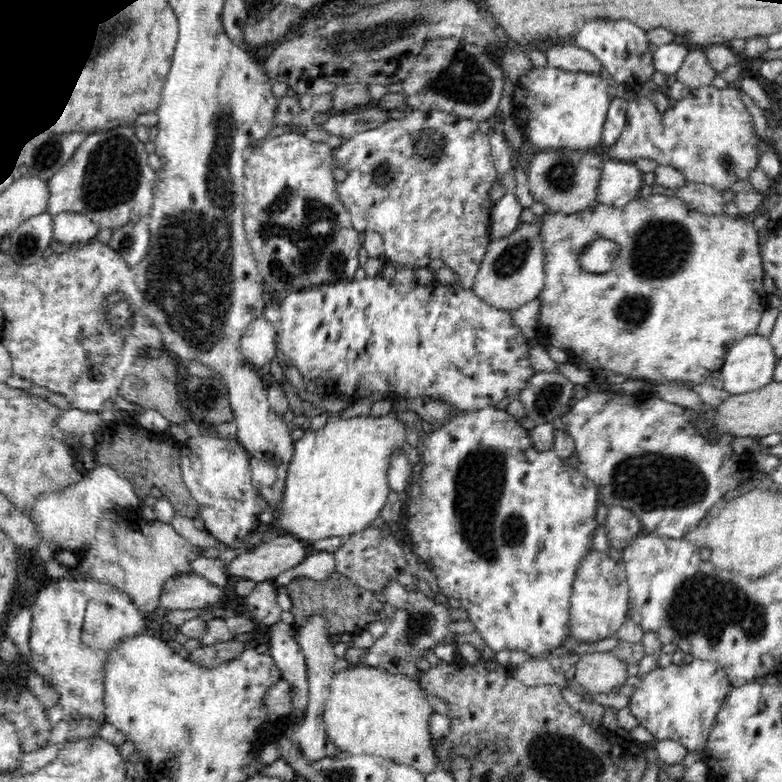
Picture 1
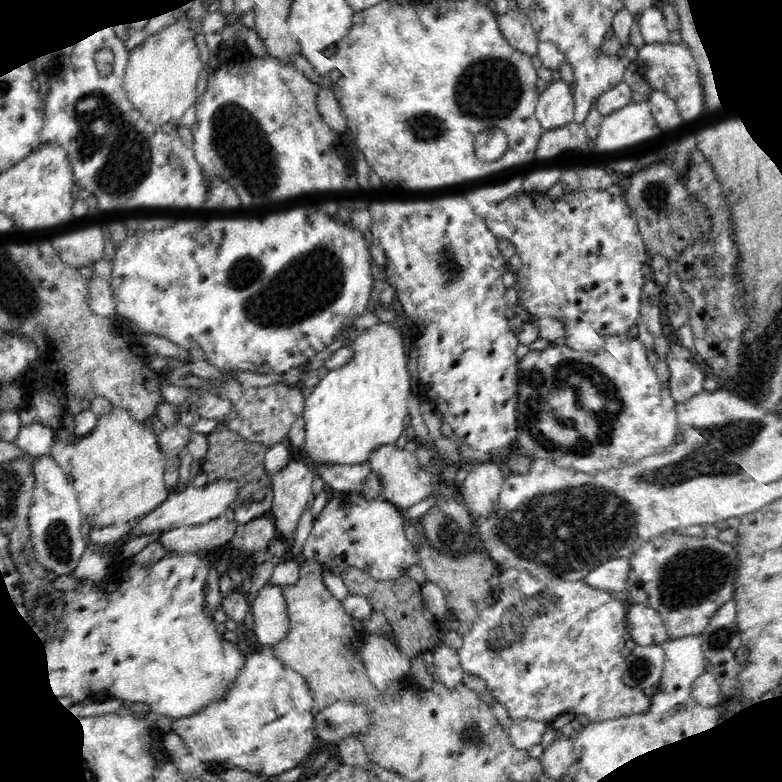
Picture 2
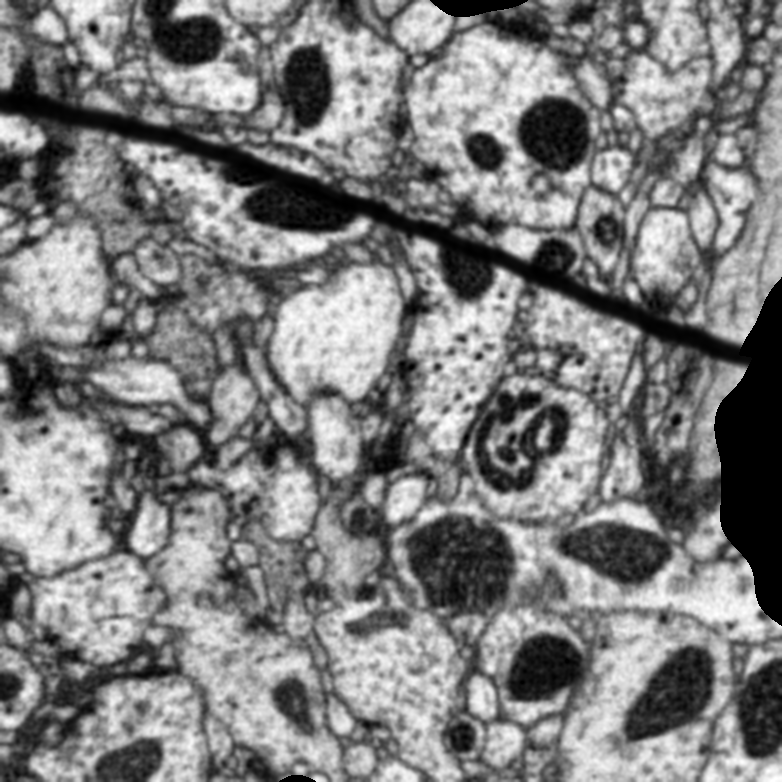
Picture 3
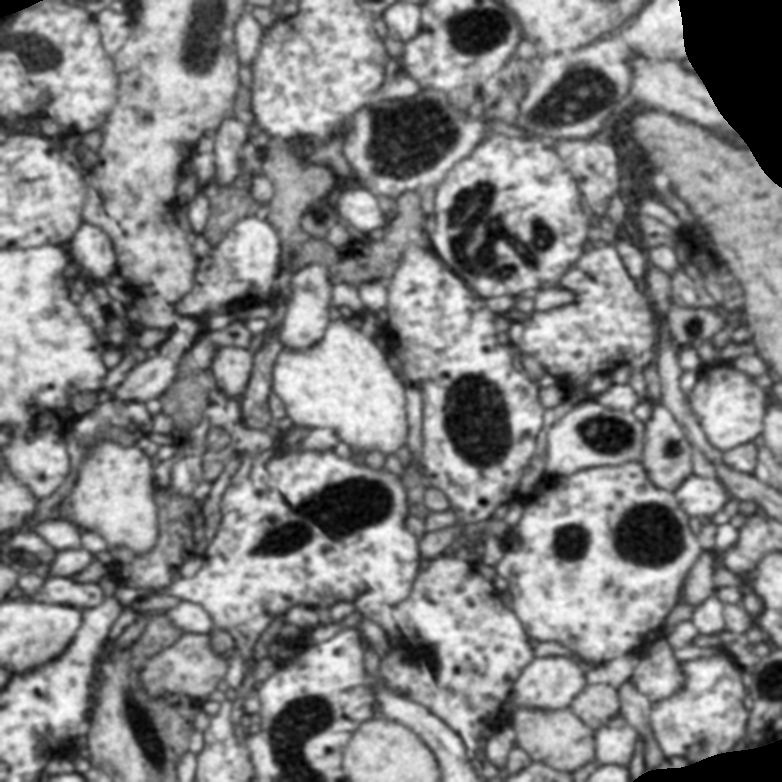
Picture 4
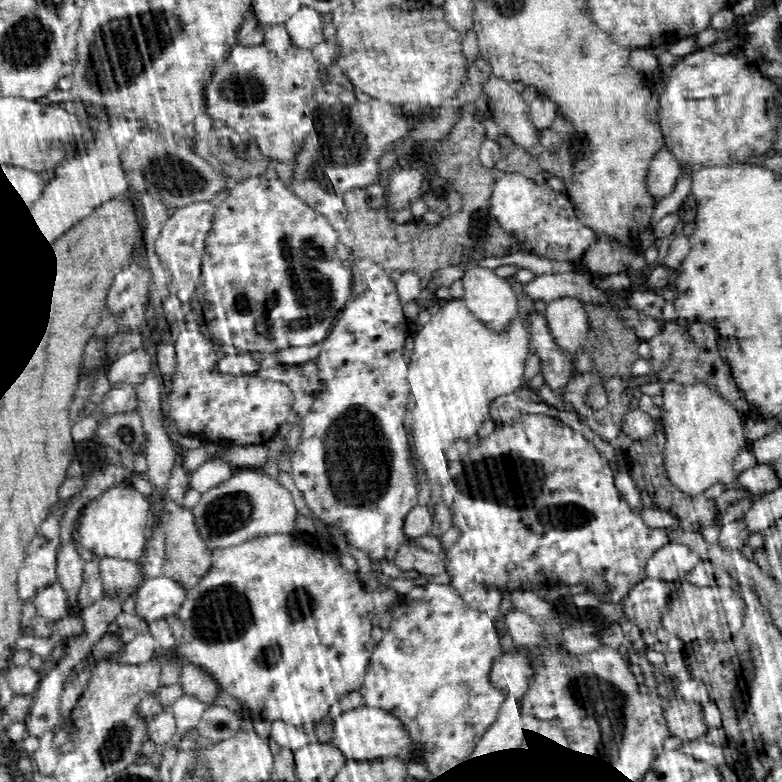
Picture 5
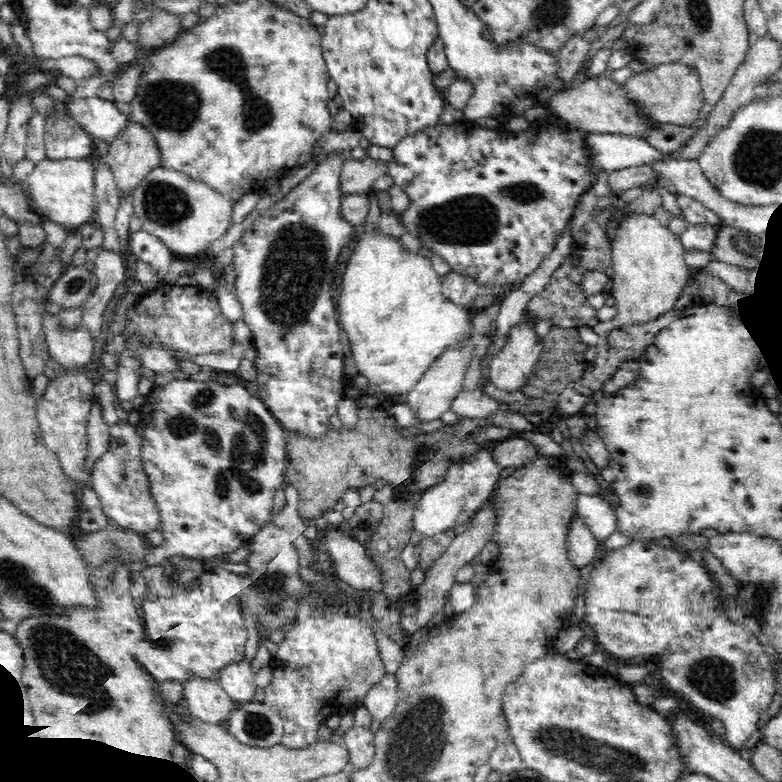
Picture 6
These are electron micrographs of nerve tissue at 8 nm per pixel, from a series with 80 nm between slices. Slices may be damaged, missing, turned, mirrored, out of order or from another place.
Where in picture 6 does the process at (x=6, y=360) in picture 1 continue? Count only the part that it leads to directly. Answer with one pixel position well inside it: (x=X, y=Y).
(x=381, y=701)

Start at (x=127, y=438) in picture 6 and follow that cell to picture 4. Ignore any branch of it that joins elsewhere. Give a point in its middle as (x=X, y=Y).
(x=594, y=165)

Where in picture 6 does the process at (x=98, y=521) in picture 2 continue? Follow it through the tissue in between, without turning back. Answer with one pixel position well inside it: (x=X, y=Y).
(x=649, y=275)

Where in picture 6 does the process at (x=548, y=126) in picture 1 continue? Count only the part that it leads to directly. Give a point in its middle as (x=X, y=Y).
(x=62, y=192)

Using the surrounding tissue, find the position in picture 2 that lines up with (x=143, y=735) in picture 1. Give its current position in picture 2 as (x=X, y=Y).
(x=142, y=692)

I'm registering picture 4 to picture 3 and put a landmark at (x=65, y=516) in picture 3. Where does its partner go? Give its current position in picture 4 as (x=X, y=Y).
(x=23, y=294)

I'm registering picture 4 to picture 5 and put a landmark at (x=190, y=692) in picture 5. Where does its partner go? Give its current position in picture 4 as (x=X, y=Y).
(x=702, y=597)

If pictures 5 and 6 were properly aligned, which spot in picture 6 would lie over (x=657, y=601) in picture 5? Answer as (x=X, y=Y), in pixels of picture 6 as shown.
(x=607, y=109)

